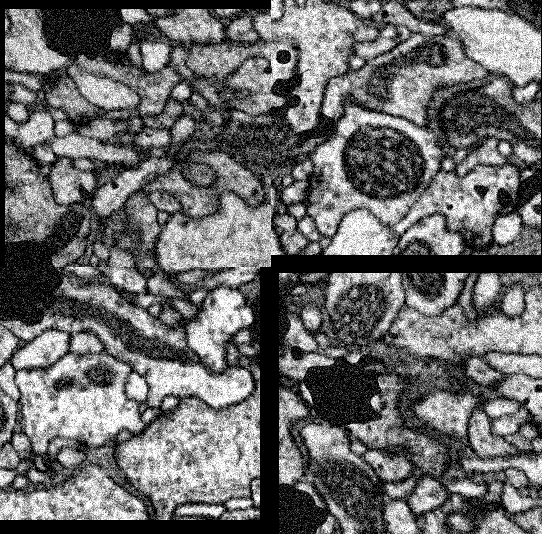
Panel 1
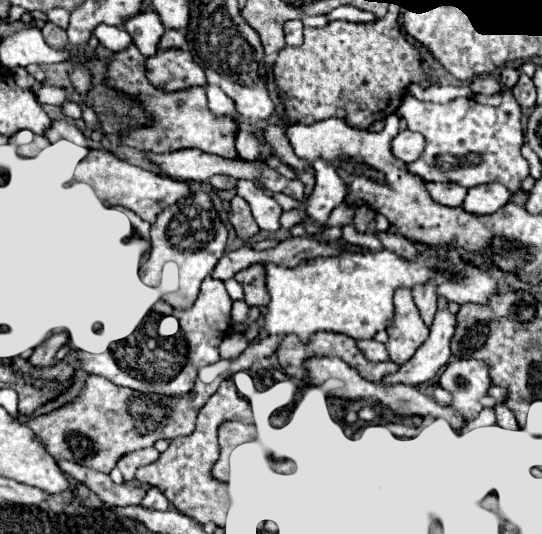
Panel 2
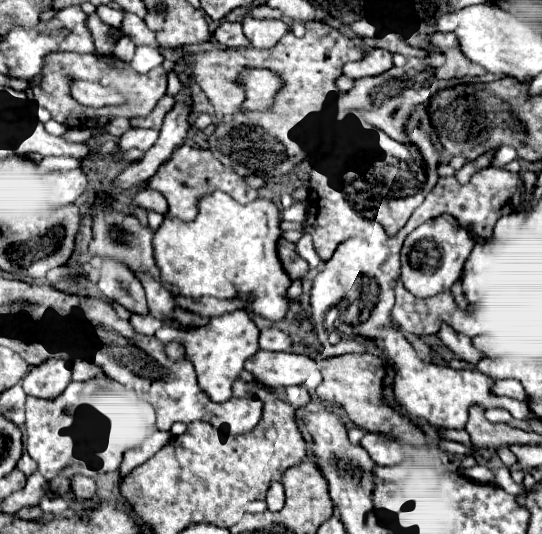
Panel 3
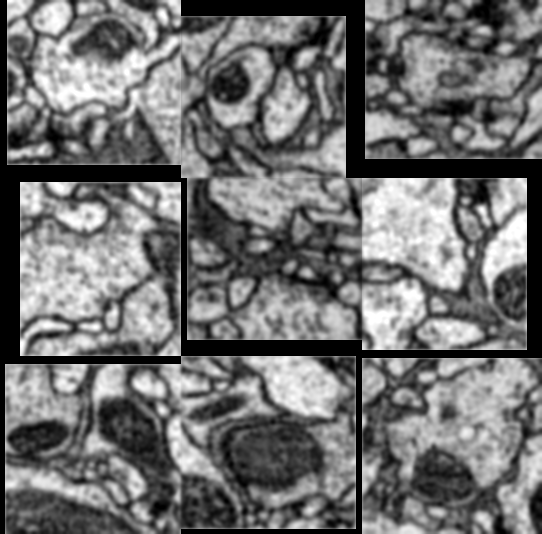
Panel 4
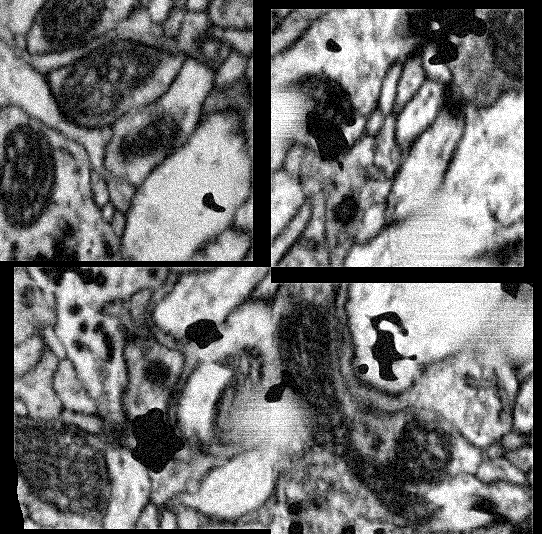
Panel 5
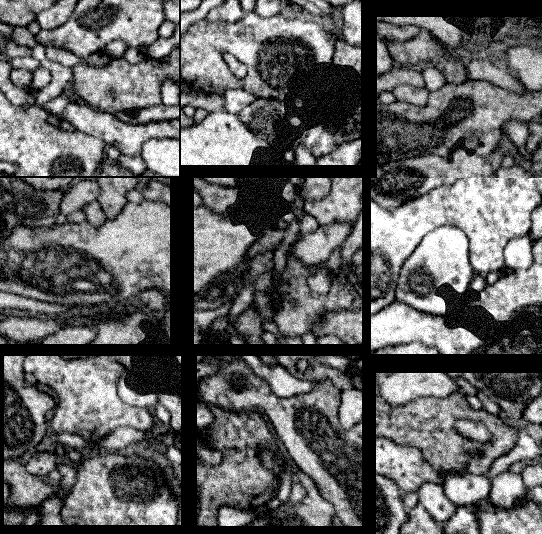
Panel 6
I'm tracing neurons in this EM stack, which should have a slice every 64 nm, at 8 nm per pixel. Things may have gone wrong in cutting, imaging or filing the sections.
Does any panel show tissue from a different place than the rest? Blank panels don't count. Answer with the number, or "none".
5

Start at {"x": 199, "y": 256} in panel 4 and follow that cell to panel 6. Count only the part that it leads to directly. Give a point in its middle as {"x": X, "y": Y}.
{"x": 404, "y": 465}

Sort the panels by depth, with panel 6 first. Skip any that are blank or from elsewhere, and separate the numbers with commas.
6, 2, 1, 3, 4

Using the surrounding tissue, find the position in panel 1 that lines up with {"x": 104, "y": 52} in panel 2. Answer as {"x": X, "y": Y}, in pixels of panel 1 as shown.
{"x": 467, "y": 470}

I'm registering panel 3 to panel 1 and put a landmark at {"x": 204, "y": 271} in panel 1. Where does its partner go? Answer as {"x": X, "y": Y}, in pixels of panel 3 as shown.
{"x": 212, "y": 296}

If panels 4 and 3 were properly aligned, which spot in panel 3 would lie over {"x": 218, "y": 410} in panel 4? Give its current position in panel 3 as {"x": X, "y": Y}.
{"x": 396, "y": 86}

